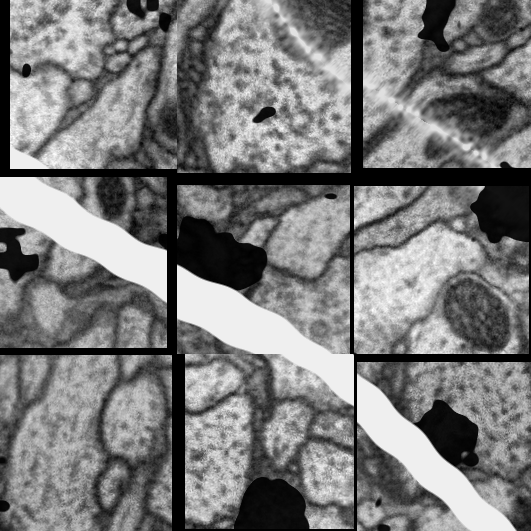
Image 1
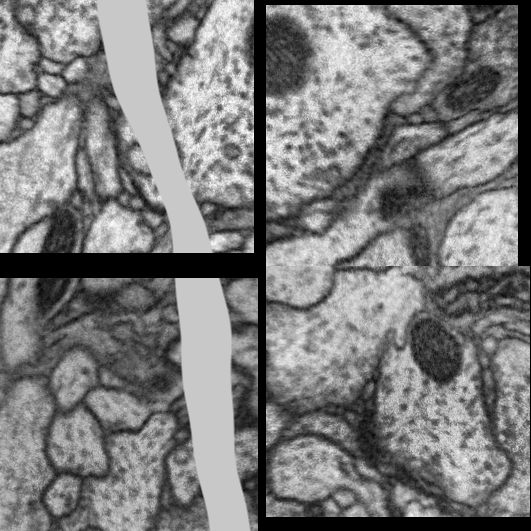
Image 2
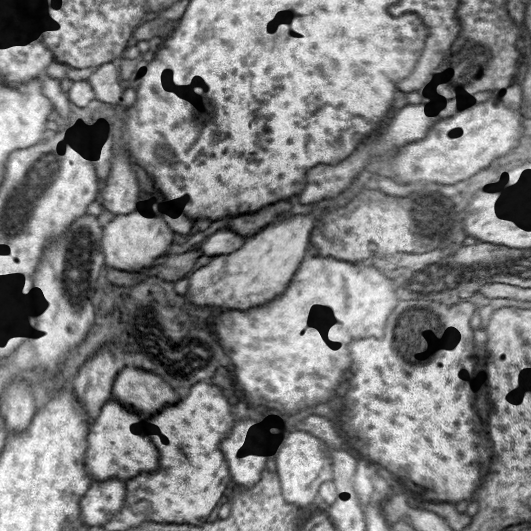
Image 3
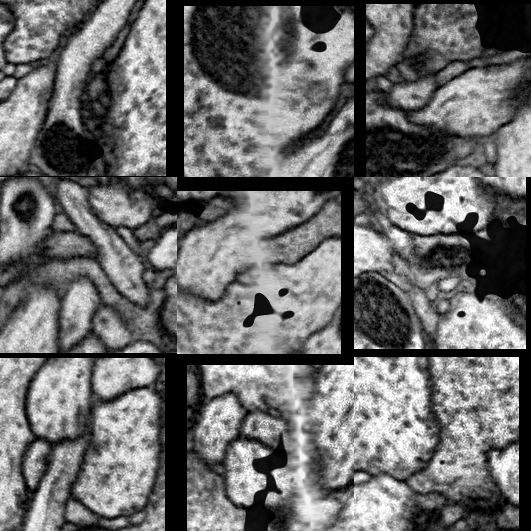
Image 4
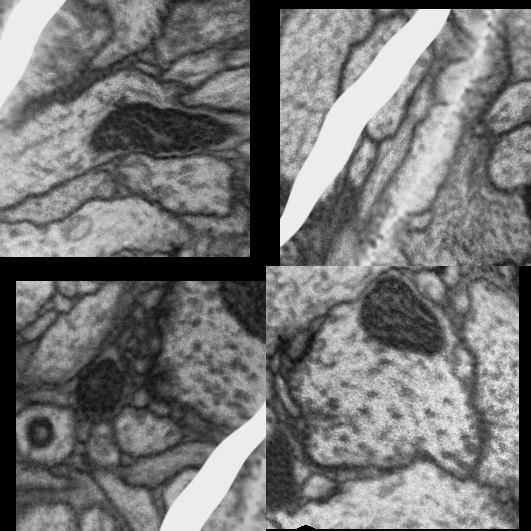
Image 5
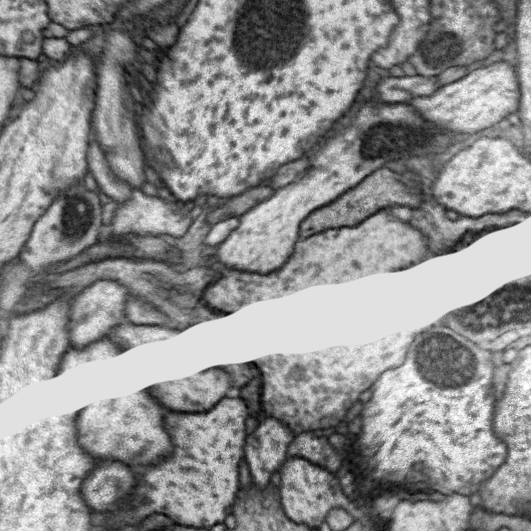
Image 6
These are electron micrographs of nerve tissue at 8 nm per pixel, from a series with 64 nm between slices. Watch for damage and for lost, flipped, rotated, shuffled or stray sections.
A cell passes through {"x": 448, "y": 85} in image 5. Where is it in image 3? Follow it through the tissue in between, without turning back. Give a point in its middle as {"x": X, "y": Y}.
{"x": 145, "y": 391}

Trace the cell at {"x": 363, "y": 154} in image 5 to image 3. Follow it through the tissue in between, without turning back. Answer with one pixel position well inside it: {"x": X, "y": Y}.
{"x": 103, "y": 500}

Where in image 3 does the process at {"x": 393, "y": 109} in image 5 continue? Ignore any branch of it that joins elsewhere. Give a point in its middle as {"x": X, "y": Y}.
{"x": 119, "y": 447}

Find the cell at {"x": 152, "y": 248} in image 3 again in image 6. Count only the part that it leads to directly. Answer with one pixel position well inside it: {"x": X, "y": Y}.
{"x": 144, "y": 216}

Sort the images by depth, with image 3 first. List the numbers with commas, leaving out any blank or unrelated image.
3, 2, 6, 1, 4, 5

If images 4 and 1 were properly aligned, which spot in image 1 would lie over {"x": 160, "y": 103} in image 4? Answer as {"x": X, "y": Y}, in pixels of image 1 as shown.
{"x": 257, "y": 79}

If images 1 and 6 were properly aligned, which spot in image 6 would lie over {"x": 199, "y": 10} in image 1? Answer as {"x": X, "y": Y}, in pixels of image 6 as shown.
{"x": 157, "y": 28}

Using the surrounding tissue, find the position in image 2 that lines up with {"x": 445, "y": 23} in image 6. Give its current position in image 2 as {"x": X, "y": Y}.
{"x": 484, "y": 61}

